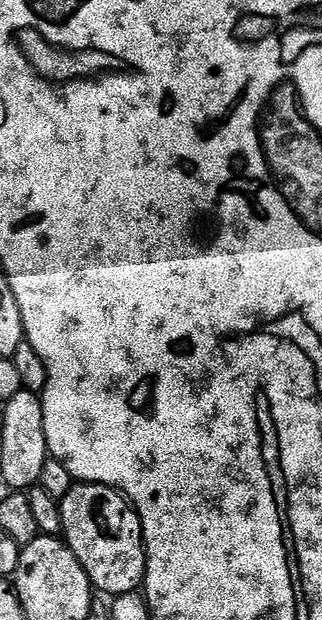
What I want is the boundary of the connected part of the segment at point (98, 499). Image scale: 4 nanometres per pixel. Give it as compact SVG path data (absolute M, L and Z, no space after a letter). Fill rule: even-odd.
M73 483L72 489L58 501L61 512L62 539L68 545L74 558L86 570L93 589L97 593L105 592L108 598L115 598L122 594L137 591L144 583L144 531L140 525L140 515L128 502L127 496L115 488L108 488L105 484Z

